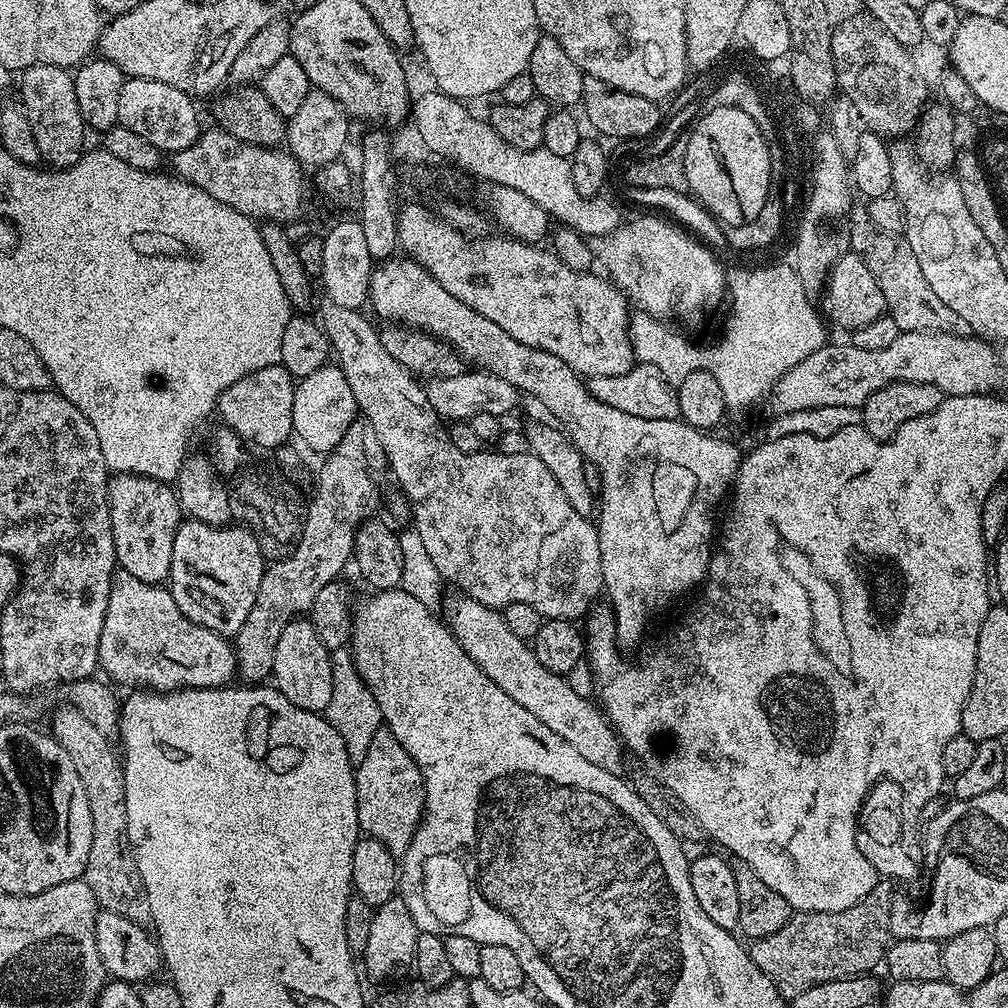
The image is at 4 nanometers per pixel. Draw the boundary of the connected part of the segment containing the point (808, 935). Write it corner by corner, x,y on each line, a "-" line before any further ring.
869,898
858,902
854,906
850,906
850,910
838,910
837,912
796,912
789,915
786,926
782,926
782,930
774,930
774,934
770,934
761,940
751,941
750,951
752,953
752,961
754,966
758,966
758,970
762,970
762,974
766,974
766,978
770,978
770,982
774,982
774,986
786,998
793,998
800,994
805,994
806,990
811,987
819,986
826,982
834,982
836,979
850,979
852,976
862,976
871,973
874,969
880,968
884,953
888,951
890,943
890,929
888,923
892,917
892,905
887,899
876,900
877,898

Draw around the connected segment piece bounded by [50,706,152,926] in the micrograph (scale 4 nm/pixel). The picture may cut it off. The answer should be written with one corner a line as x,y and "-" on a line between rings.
63,706
52,716
50,734
74,762
78,778
82,778
82,790
86,790
86,802
90,802
90,819
94,822
94,838
90,838
90,858
86,858
83,880
94,890
97,905
103,911
122,914
130,922
151,925
150,898
146,898
146,886
142,874
138,874
136,859
128,844
126,834
126,782
121,757
112,749
109,737
90,718
76,708

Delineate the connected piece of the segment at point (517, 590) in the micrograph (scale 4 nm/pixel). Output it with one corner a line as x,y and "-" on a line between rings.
327,298
321,301
318,323
328,338
335,363
342,374
346,374
359,415
374,426
387,467
390,472
392,468
408,499
406,504
410,509
411,523
422,536
423,545
438,574
463,595
482,602
488,608
503,610
514,602
526,602
526,606
534,606
538,614
550,620
576,622
579,616
587,617
597,603
596,595
601,595
604,586
596,524
570,506
554,474
550,474
540,459
528,450
481,450
462,454
462,450
450,442
441,416
434,406
430,406
427,387
401,364
394,362
394,358
390,358
383,349
377,325
372,325
363,316
363,311
338,306
338,302

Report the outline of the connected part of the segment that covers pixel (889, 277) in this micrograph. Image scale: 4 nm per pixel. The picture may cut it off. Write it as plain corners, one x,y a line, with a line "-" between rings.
863,207
851,209
851,251
856,252
866,266
870,266
870,274
878,282
882,294
888,303
887,315
898,322
901,332
946,332
964,334
969,331
966,322
930,290
930,282
922,275
922,266
918,266
918,258
914,250
910,250
908,241
900,236
891,236
888,232
879,232
868,220
868,213

